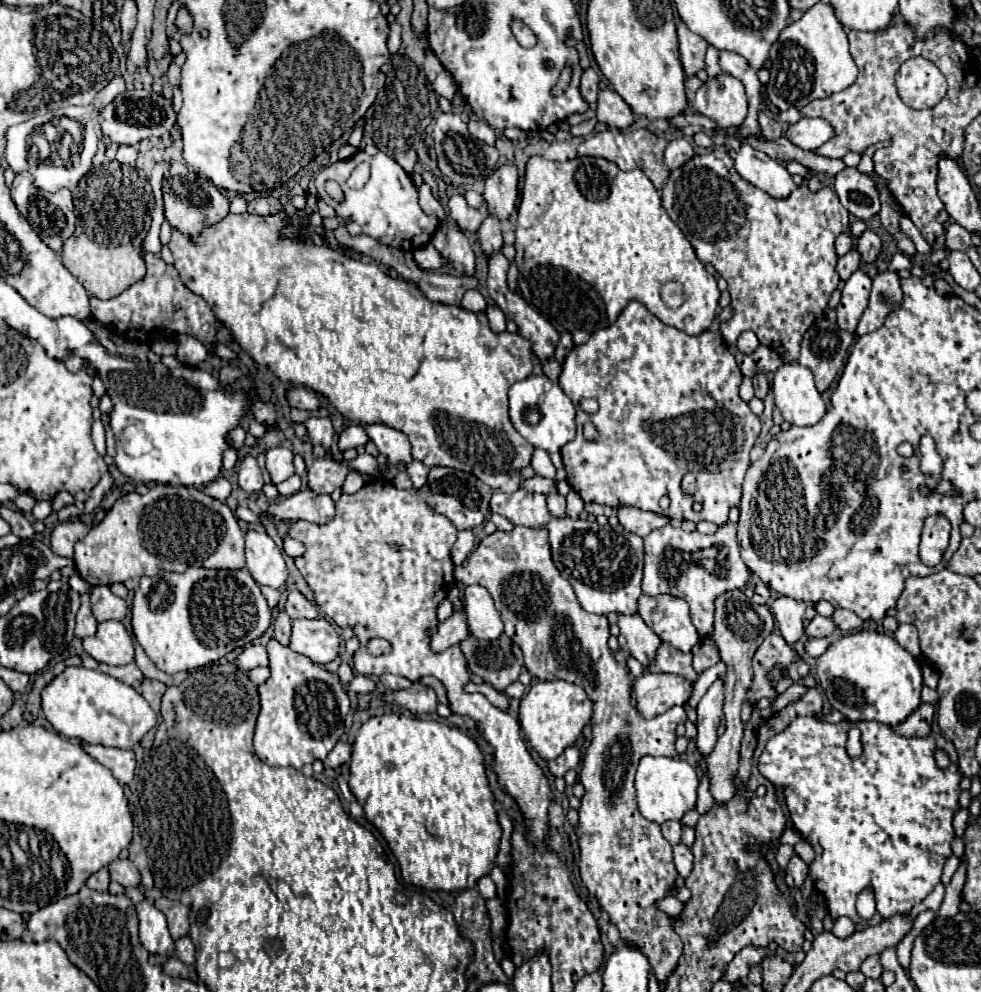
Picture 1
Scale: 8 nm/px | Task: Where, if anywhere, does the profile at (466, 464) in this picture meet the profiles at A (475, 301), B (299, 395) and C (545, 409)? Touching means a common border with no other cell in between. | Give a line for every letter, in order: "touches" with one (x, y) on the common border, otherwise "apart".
A: touches (471, 310)
B: touches (309, 388)
C: touches (510, 417)

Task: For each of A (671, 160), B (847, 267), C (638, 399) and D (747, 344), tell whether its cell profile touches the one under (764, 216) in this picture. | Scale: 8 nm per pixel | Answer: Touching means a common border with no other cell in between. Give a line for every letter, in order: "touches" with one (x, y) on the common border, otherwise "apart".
A: touches (683, 164)
B: touches (836, 269)
C: touches (723, 338)
D: touches (752, 332)

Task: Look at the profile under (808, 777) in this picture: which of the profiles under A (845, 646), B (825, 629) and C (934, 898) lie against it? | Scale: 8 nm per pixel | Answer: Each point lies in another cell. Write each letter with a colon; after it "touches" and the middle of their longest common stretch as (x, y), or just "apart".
A: touches (871, 721)
B: apart
C: touches (924, 898)

